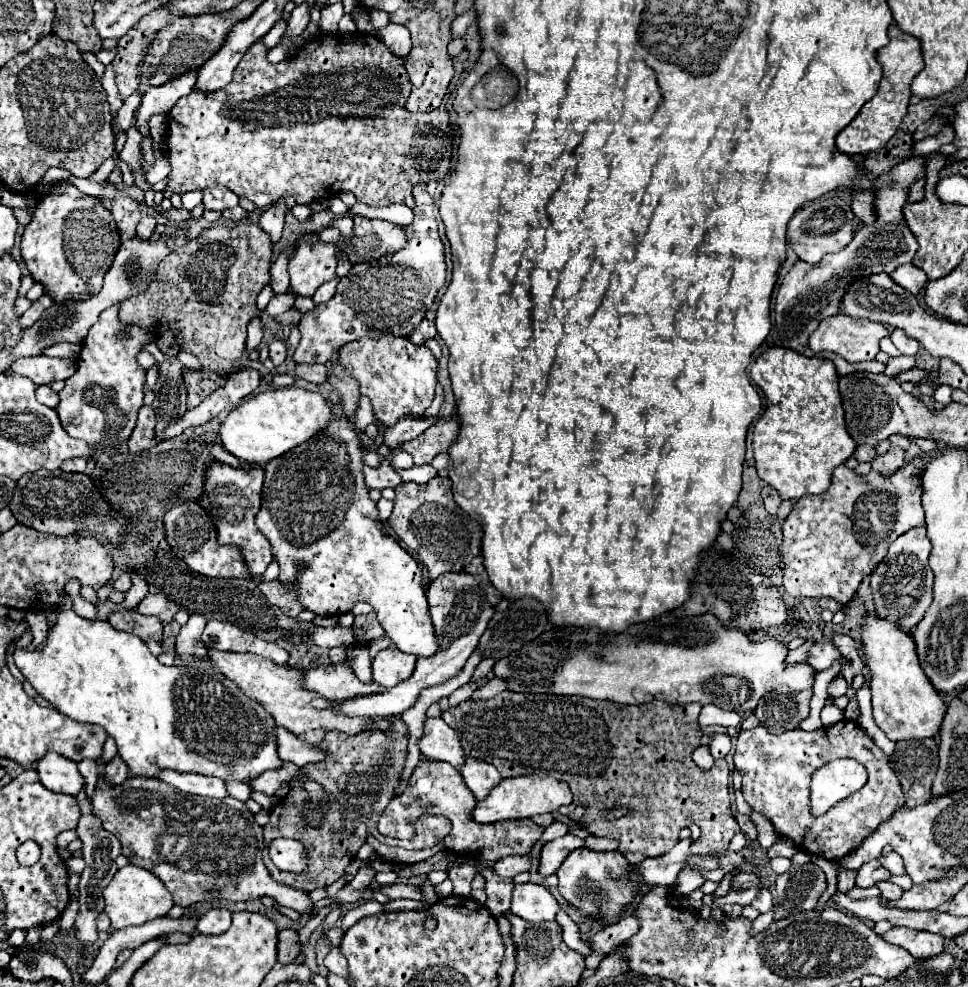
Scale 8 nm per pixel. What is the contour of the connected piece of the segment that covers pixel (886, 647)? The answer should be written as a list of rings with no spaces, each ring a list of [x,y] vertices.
[[[876,614],[866,616],[860,634],[872,674],[872,708],[878,728],[894,742],[936,738],[946,714],[946,704],[924,676],[912,636],[898,632],[896,624],[886,622]]]

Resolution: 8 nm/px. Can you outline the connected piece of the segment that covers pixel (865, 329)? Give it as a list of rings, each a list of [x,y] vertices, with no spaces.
[[[838,314],[838,316],[832,316],[832,318],[820,322],[816,332],[810,336],[810,348],[816,354],[818,352],[840,354],[846,362],[856,364],[856,362],[864,362],[864,360],[874,360],[874,356],[880,352],[878,344],[886,334],[888,334],[888,330],[884,324],[870,322],[864,318],[850,318],[846,314]]]

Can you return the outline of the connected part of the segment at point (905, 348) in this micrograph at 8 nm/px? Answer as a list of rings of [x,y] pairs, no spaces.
[[[894,330],[892,334],[890,334],[890,338],[892,338],[892,342],[894,342],[894,346],[902,352],[902,354],[916,354],[918,352],[918,342],[914,340],[914,338],[908,338],[902,330]]]

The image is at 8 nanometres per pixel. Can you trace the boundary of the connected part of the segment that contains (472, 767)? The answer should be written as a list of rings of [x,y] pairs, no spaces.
[[[466,758],[466,764],[460,768],[460,772],[478,802],[482,802],[490,794],[490,790],[502,780],[500,772],[492,764],[476,758]]]

